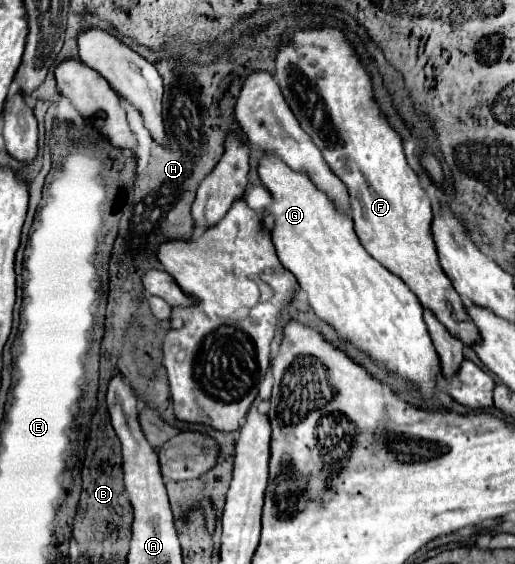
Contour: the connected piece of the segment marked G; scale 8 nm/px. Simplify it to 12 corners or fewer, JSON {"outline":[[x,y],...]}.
{"outline":[[264,153],[270,237],[308,303],[436,391],[418,297],[308,171]]}

